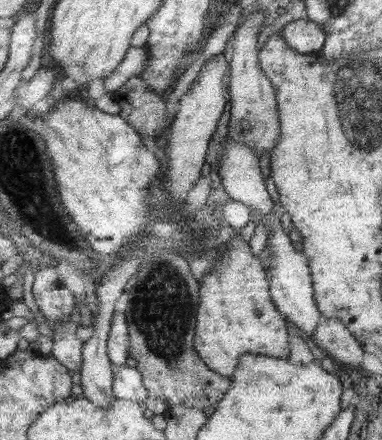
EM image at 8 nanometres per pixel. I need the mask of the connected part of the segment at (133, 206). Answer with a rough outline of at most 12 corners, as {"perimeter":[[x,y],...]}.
{"perimeter":[[120,115],[40,116],[63,210],[112,254],[150,224],[158,160]]}

